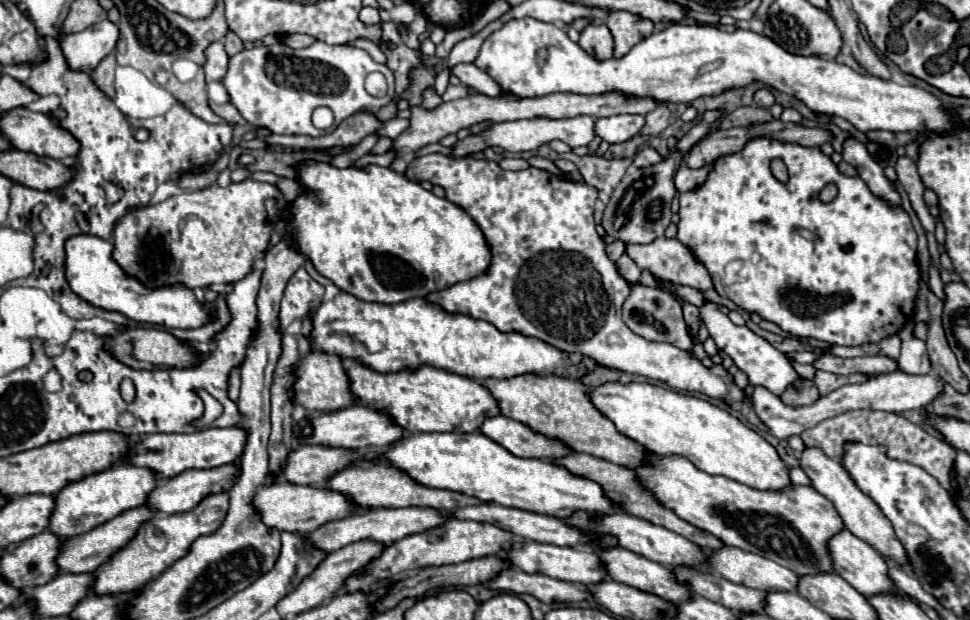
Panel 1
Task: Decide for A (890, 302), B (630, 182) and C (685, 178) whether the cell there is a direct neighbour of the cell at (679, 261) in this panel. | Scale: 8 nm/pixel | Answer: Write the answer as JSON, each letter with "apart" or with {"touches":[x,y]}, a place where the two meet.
{"A":{"touches":[697,259]},"B":{"touches":[646,243]},"C":"apart"}

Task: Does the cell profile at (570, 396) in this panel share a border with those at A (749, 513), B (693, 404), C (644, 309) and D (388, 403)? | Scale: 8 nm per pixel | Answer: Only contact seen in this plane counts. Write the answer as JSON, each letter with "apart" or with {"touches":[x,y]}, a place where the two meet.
{"A":{"touches":[643,462]},"B":{"touches":[614,423]},"C":"apart","D":{"touches":[492,396]}}

